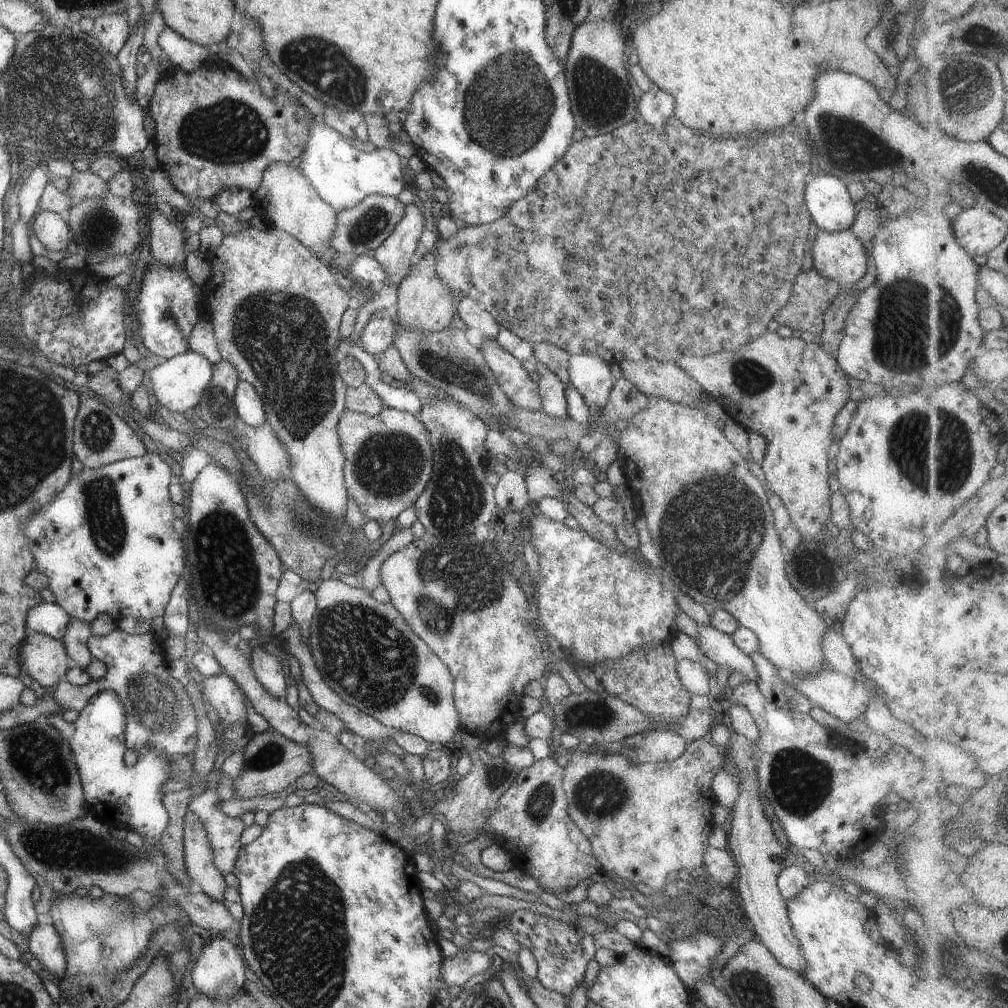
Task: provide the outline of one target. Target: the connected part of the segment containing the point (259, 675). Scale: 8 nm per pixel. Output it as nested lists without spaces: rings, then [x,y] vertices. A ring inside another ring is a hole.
[[[255,645],[251,649],[250,662],[256,679],[275,698],[284,698],[287,688],[286,676],[281,669],[279,660],[265,651],[261,645]]]

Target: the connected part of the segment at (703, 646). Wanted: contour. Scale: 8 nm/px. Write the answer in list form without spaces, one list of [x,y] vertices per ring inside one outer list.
[[[697,625],[697,636],[694,640],[702,654],[715,664],[733,670],[739,670],[747,681],[756,684],[756,672],[750,656],[740,651],[725,633],[716,631],[711,625]]]

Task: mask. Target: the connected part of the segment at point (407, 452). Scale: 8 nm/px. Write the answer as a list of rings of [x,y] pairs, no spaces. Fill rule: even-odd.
[[[383,407],[373,416],[345,409],[337,421],[336,433],[344,458],[346,491],[365,519],[384,523],[412,506],[432,471],[428,432],[416,415],[392,407]]]

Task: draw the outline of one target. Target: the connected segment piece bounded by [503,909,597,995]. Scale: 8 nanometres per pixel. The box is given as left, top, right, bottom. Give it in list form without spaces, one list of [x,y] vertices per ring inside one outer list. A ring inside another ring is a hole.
[[[529,909],[513,911],[503,923],[511,926],[515,940],[521,947],[528,948],[535,958],[537,966],[535,980],[541,983],[543,988],[567,995],[582,983],[585,966],[593,959],[597,948],[590,934],[577,930],[569,923],[531,912]]]

